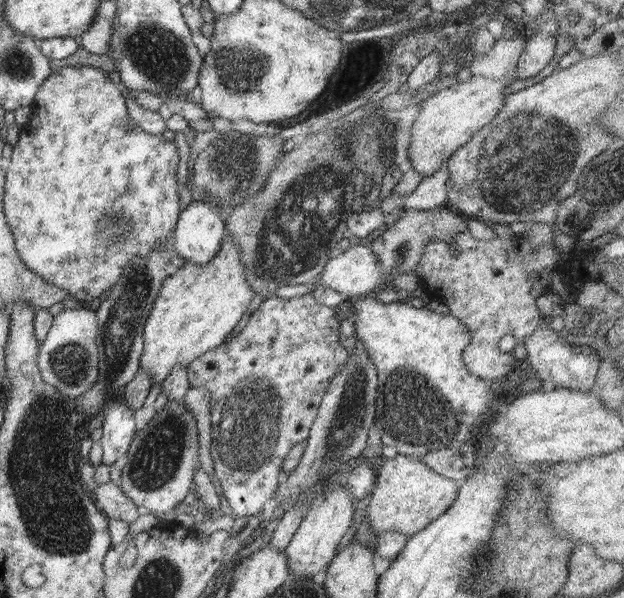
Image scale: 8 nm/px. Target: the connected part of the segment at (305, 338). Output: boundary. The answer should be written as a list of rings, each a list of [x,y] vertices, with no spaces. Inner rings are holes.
[[[274,293],[251,313],[245,328],[229,342],[189,363],[187,376],[190,386],[205,387],[211,393],[209,410],[213,442],[210,451],[215,463],[214,474],[234,516],[256,515],[265,502],[275,497],[289,451],[295,444],[308,440],[331,377],[341,371],[349,359],[350,349],[339,344],[339,326],[340,310],[323,306],[313,293],[291,299]]]

